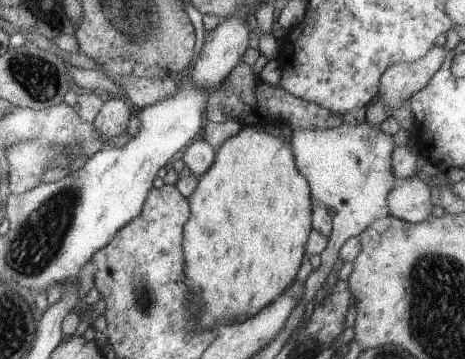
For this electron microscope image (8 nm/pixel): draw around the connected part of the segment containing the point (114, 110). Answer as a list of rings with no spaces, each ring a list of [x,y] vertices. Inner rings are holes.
[[[116,95],[101,106],[92,125],[105,140],[109,140],[126,131],[127,119],[133,113],[135,109]]]

